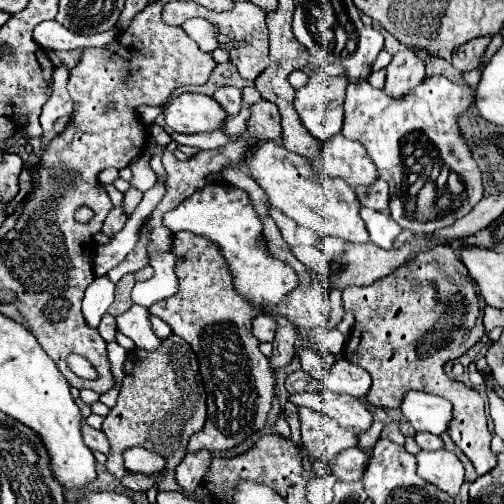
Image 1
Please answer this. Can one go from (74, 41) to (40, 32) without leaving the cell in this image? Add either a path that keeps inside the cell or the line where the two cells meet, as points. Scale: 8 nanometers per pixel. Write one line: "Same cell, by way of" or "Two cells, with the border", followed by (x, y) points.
Same cell, by way of (57, 35)

